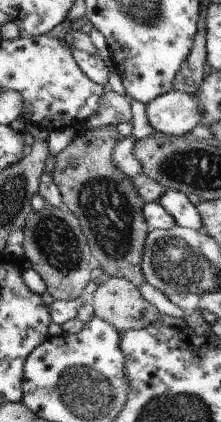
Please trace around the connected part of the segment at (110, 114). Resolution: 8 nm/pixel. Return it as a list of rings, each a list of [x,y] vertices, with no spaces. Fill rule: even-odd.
[[[107,88],[105,92],[104,104],[101,105],[99,112],[92,115],[84,122],[84,127],[95,129],[98,127],[112,125],[115,127],[121,122],[132,122],[132,107],[130,99]]]

